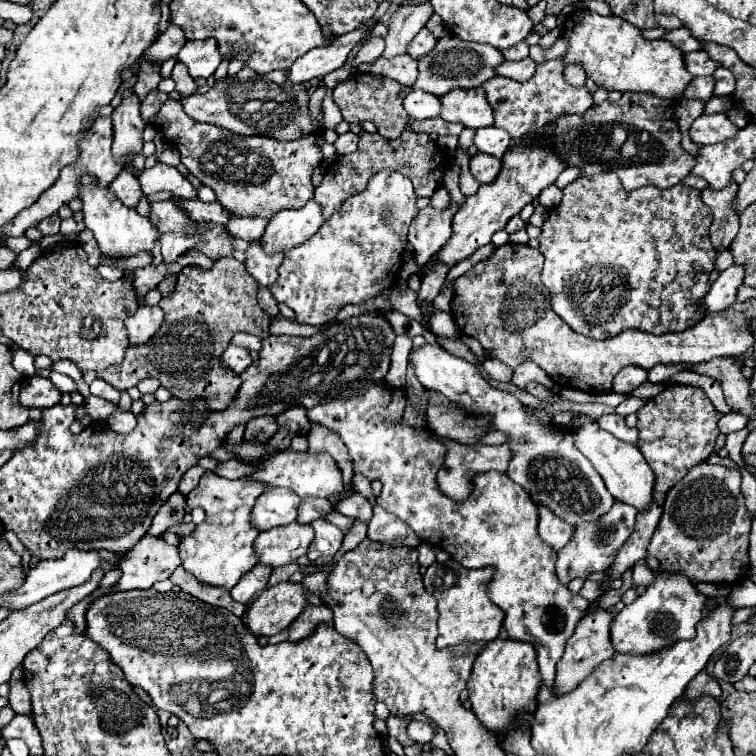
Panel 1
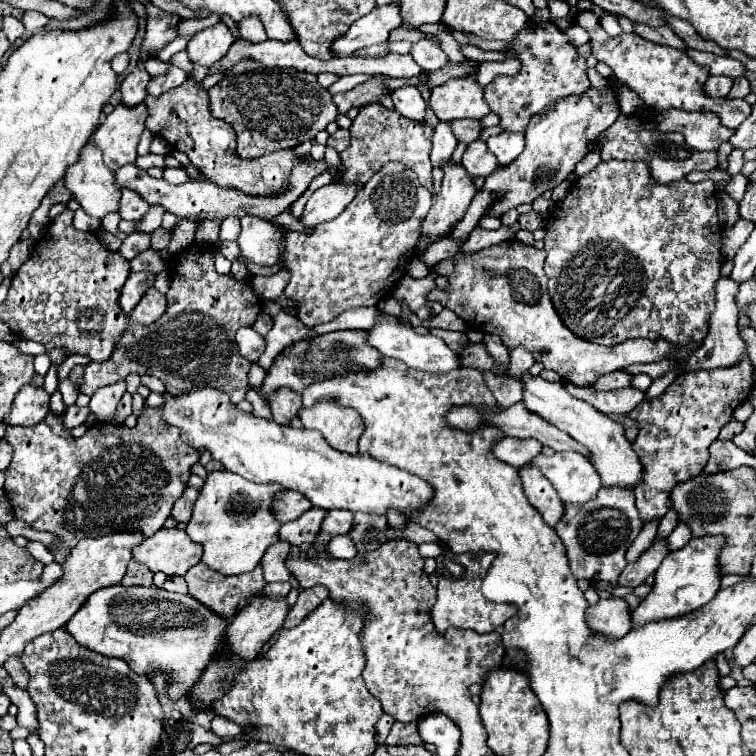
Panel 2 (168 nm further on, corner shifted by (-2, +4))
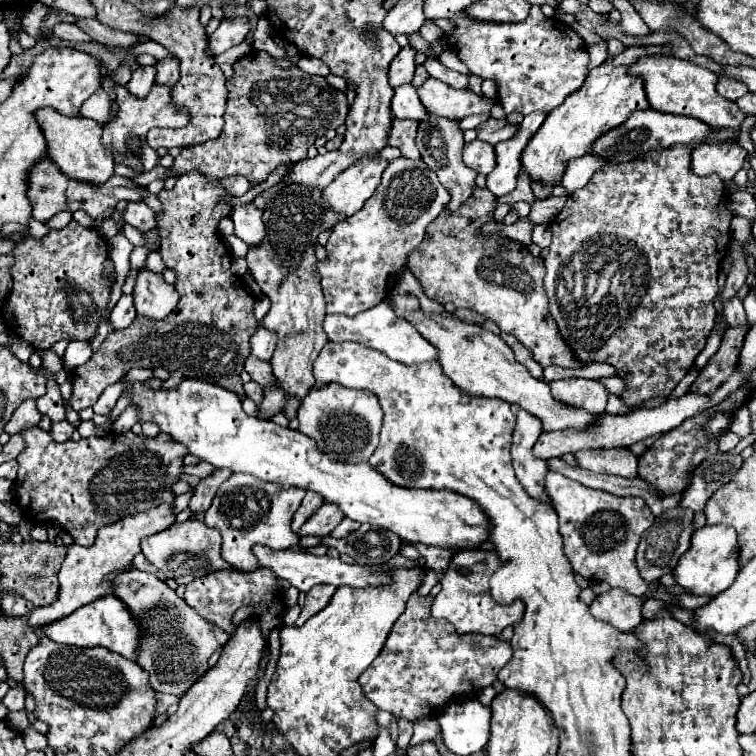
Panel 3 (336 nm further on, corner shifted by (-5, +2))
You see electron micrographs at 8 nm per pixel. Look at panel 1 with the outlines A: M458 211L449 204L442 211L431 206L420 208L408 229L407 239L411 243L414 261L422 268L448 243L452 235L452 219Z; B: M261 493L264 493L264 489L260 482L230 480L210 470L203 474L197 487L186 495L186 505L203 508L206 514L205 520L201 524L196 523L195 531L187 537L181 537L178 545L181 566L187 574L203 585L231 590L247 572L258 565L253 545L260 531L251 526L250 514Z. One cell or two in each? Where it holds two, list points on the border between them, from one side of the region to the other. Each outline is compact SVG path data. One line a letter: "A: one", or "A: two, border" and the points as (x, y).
A: one
B: one

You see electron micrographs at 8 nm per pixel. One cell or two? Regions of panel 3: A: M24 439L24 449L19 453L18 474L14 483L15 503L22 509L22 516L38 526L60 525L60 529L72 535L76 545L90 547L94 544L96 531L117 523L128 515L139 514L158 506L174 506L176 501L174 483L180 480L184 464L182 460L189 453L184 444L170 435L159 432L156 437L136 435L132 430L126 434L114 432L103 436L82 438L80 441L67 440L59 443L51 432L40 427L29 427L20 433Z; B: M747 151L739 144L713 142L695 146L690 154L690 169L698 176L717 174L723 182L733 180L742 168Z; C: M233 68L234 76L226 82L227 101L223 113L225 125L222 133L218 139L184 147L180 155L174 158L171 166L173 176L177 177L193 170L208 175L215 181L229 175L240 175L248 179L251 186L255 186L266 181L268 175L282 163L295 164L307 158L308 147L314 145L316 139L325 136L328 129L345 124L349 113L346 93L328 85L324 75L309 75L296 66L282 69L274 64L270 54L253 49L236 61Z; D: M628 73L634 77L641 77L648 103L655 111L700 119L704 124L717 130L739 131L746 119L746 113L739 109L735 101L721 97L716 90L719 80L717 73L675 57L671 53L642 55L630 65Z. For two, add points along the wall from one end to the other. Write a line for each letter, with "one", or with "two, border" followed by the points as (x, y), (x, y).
A: one
B: one
C: one
D: one

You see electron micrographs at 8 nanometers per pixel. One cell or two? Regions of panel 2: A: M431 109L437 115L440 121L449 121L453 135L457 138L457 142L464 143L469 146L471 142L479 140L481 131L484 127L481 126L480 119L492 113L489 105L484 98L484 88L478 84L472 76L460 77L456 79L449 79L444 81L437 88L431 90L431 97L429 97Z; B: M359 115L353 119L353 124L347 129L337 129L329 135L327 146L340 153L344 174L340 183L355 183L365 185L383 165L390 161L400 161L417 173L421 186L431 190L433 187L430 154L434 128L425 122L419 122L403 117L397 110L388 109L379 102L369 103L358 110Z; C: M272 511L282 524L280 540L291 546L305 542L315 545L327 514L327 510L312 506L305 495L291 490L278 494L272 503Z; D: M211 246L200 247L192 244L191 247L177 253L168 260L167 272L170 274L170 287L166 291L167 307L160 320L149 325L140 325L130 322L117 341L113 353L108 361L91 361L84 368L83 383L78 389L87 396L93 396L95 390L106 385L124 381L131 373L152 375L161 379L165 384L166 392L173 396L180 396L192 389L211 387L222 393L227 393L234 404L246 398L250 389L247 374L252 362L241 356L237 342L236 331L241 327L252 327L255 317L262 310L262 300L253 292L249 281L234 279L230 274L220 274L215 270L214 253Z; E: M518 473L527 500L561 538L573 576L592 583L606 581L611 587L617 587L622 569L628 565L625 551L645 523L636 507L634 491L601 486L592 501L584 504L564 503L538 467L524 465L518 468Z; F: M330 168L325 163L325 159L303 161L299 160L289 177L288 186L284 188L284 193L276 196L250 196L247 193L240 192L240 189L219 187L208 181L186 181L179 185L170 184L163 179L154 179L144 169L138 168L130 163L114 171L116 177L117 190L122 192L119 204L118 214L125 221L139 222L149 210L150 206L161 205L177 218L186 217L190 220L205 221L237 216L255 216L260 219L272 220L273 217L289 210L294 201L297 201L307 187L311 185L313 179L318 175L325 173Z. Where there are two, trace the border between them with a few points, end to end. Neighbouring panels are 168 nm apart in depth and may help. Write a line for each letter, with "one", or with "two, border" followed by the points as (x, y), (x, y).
A: two, border (479, 120), (456, 118), (450, 122)
B: two, border (349, 130), (349, 143), (341, 153)
C: two, border (311, 505), (300, 516), (282, 524)
D: one
E: two, border (564, 503), (564, 510), (560, 519), (554, 525), (555, 527)
F: two, border (122, 192), (125, 188), (132, 189), (149, 206)

